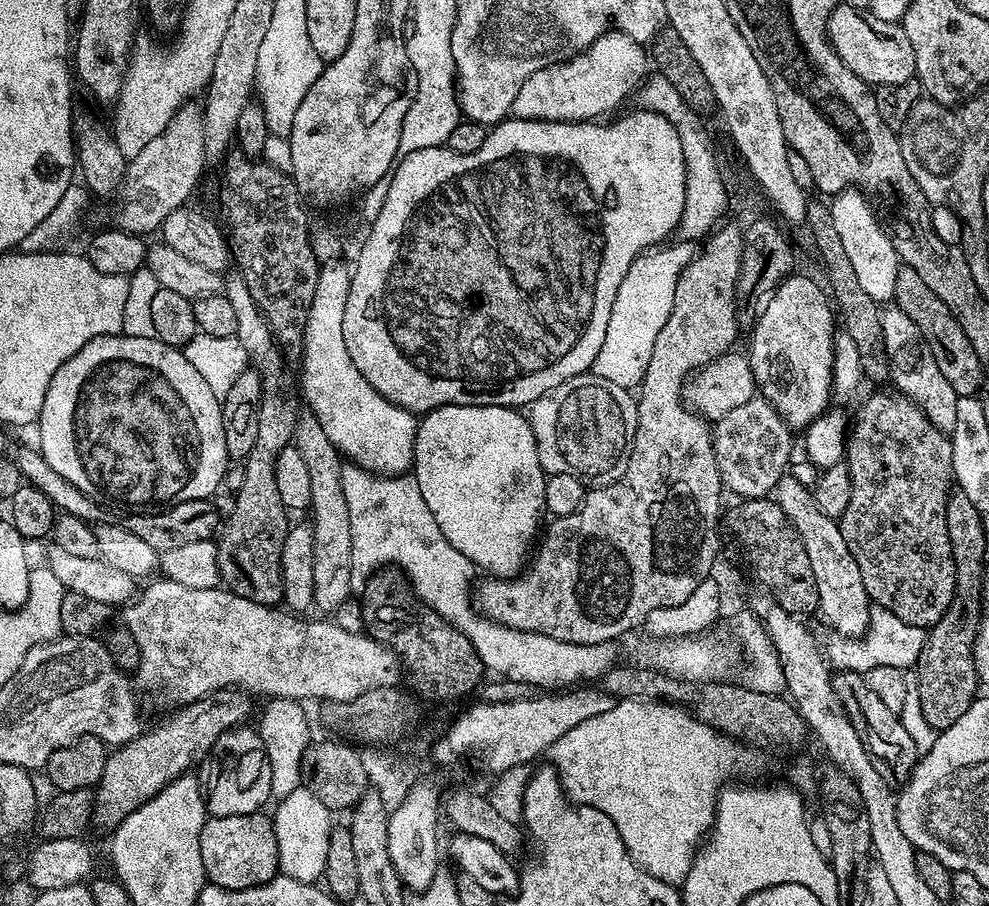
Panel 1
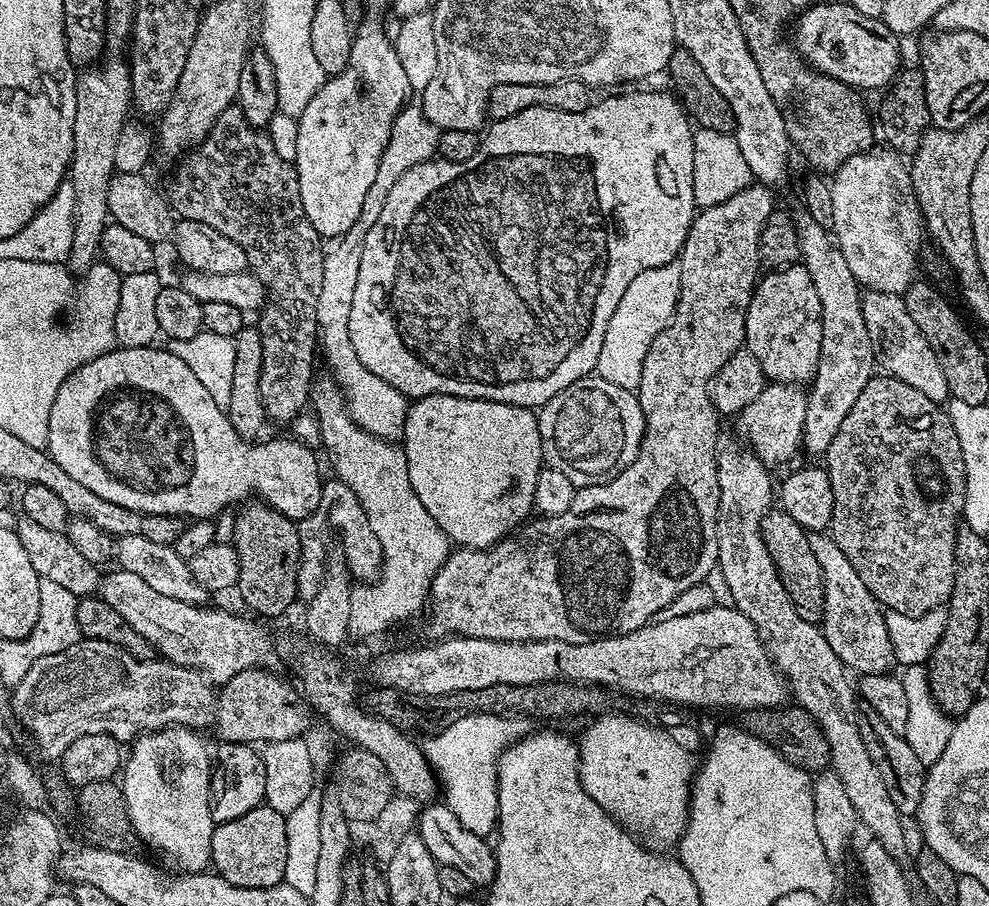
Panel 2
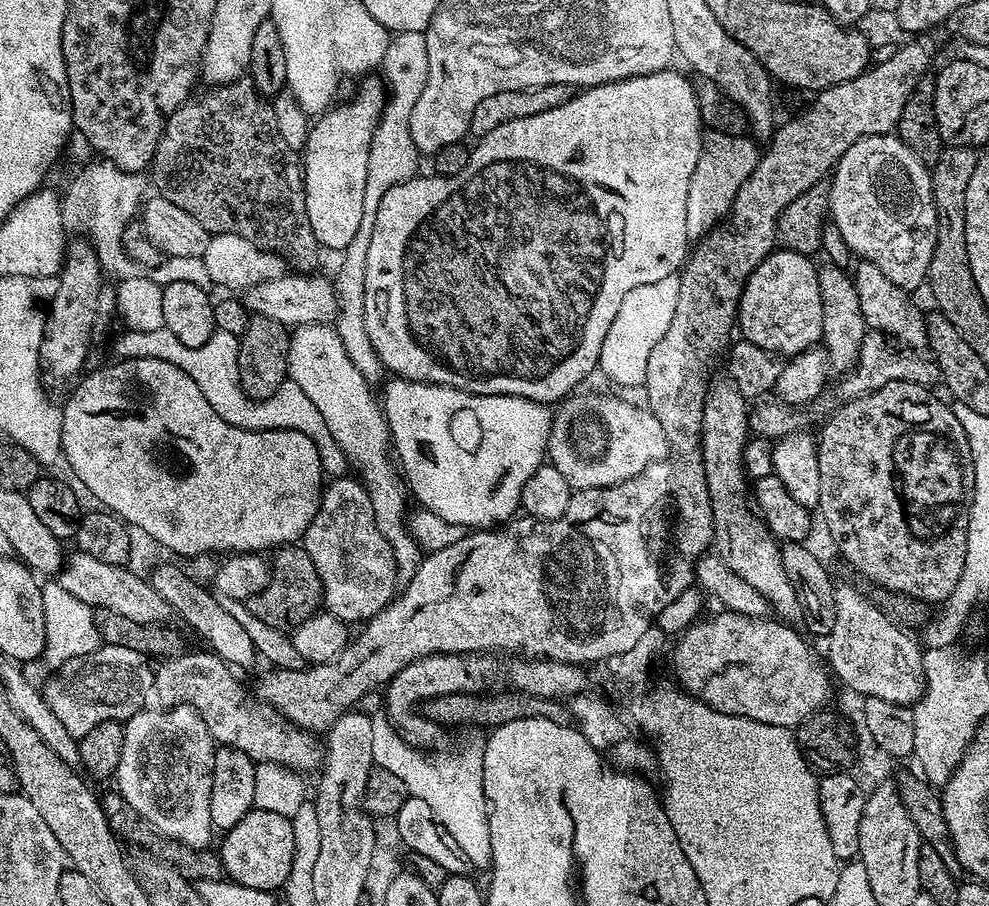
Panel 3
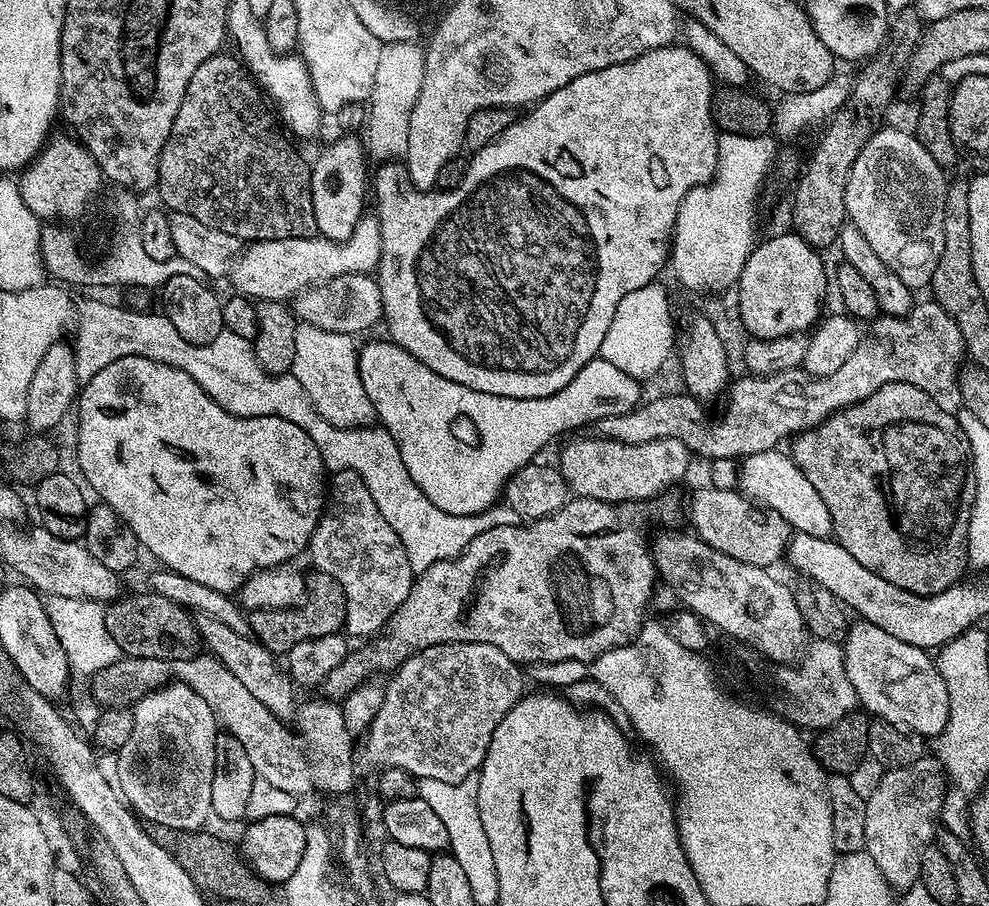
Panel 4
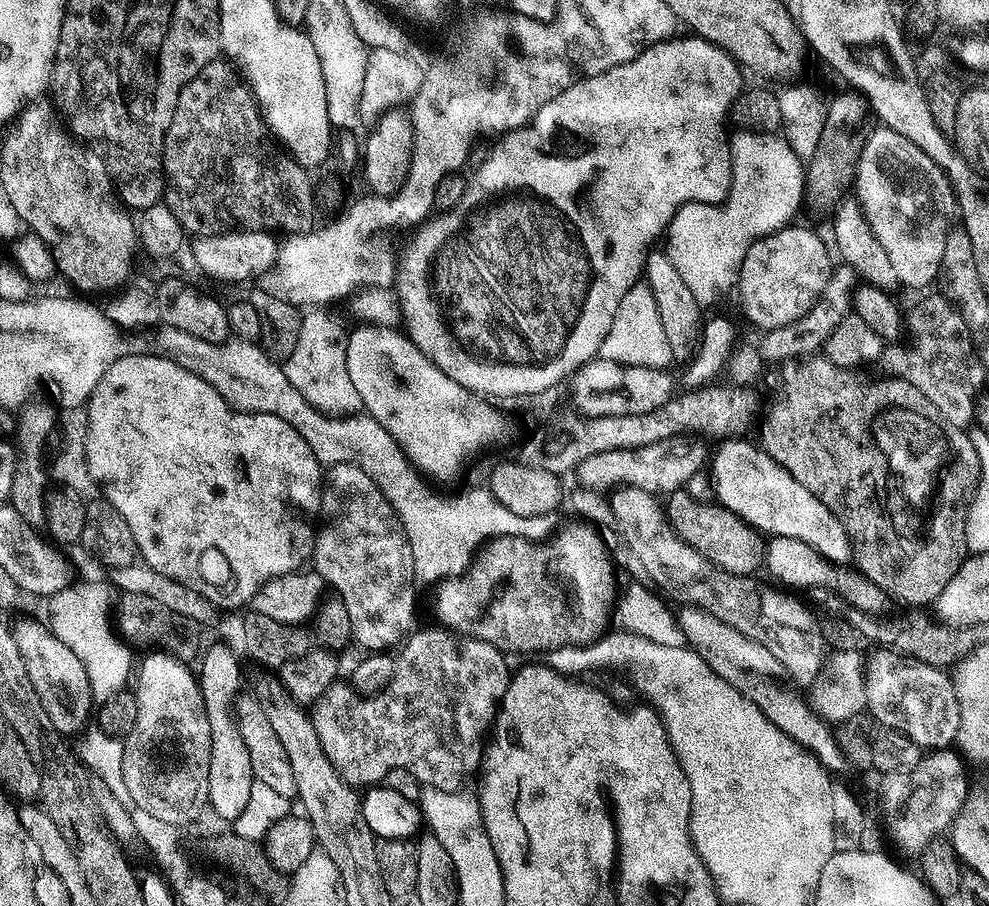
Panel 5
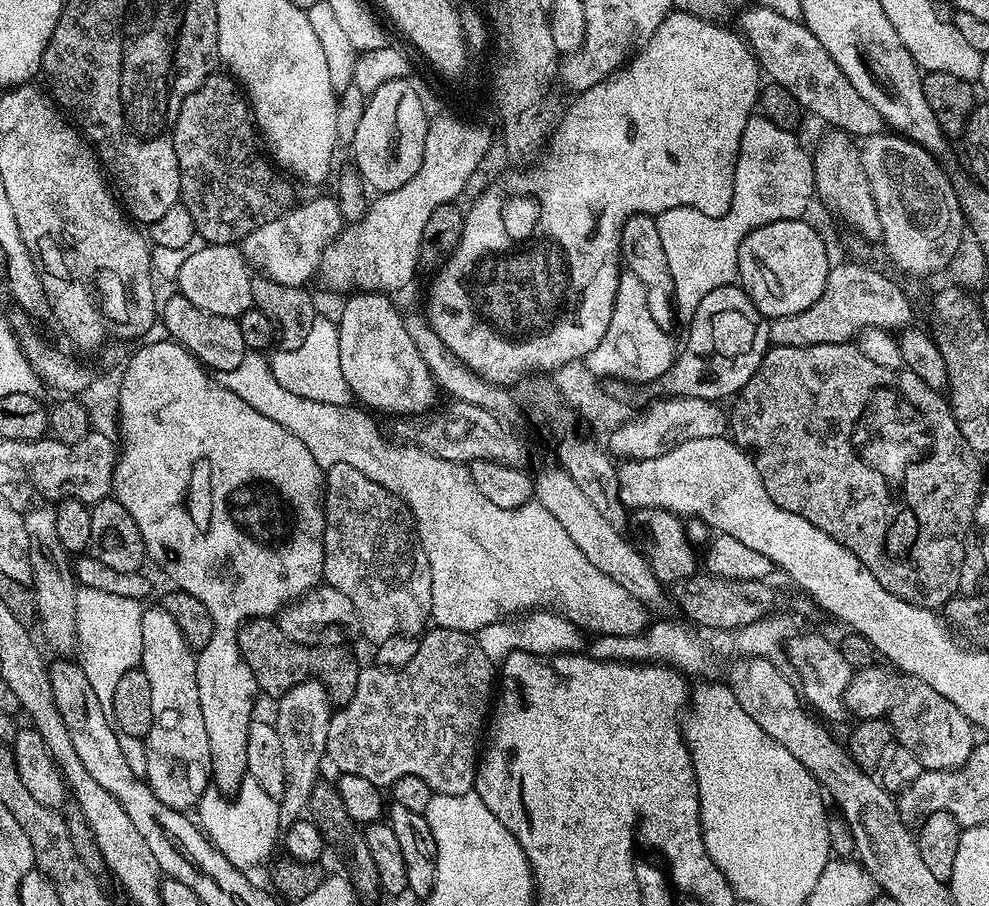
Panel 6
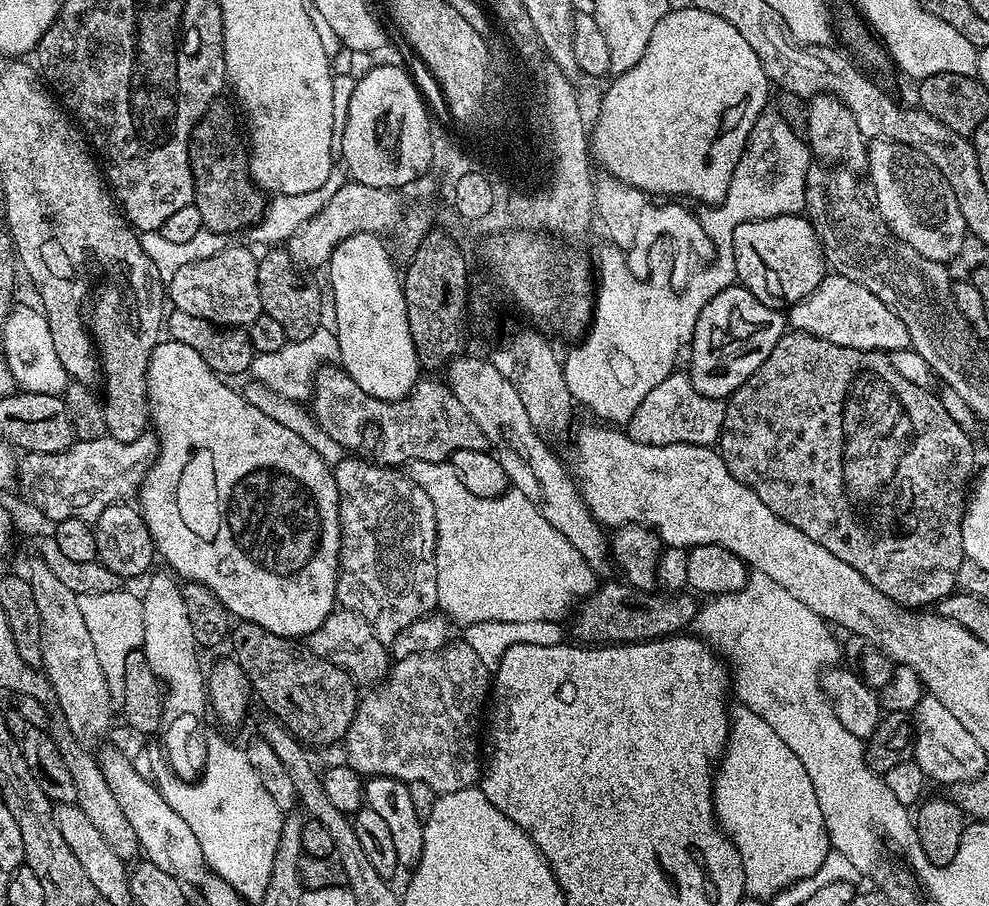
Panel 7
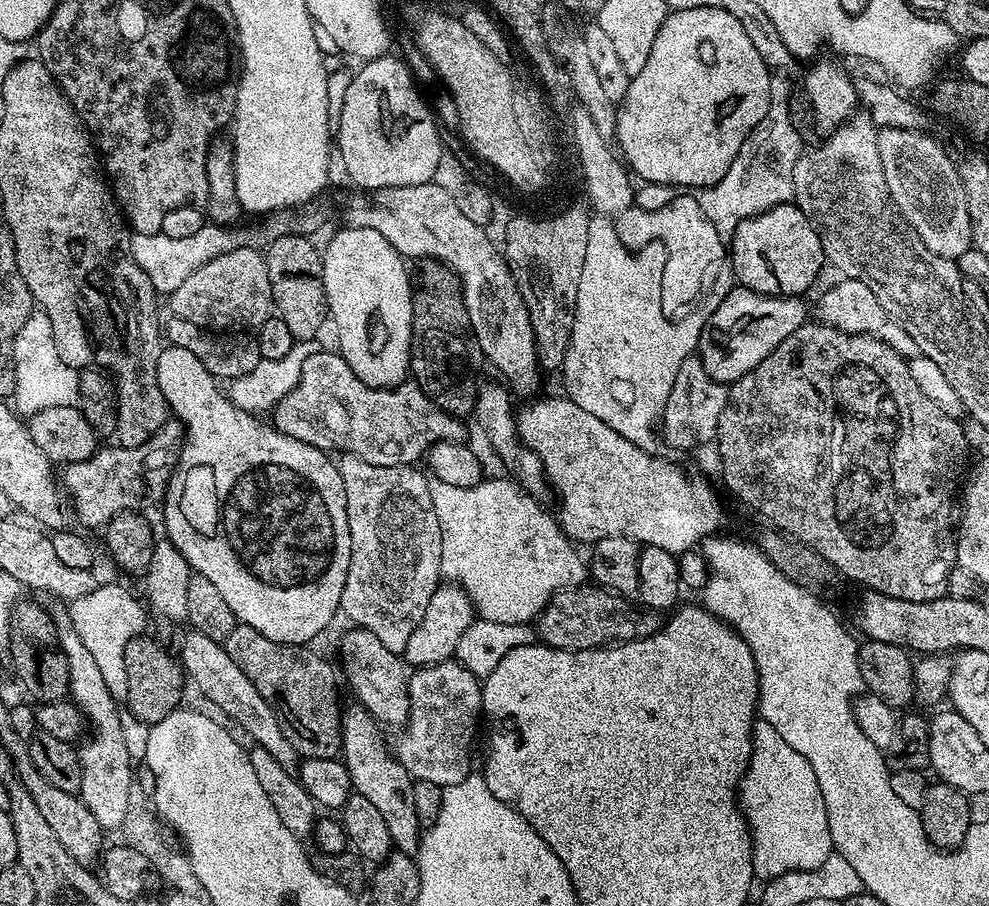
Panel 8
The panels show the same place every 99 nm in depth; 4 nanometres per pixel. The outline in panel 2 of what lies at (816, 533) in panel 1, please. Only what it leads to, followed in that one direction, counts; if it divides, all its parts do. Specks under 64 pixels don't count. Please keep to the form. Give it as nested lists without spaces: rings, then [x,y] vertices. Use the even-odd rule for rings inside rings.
[[[809,535],[810,550],[814,550],[814,558],[818,558],[818,566],[822,566],[822,578],[826,590],[826,610],[822,621],[822,631],[826,642],[834,649],[834,654],[844,663],[845,668],[856,674],[878,674],[888,672],[894,664],[892,640],[886,630],[884,621],[885,609],[866,590],[866,582],[858,578],[858,570],[838,550],[831,535]]]

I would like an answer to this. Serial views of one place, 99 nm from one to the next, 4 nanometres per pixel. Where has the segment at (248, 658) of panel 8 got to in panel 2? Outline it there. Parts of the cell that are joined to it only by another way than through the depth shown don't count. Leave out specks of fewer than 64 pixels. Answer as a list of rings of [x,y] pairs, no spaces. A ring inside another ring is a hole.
[[[263,502],[245,503],[240,510],[230,537],[240,567],[238,593],[245,606],[257,612],[257,617],[280,616],[298,600],[296,579],[300,561],[300,529],[297,521],[286,518],[276,508]]]

